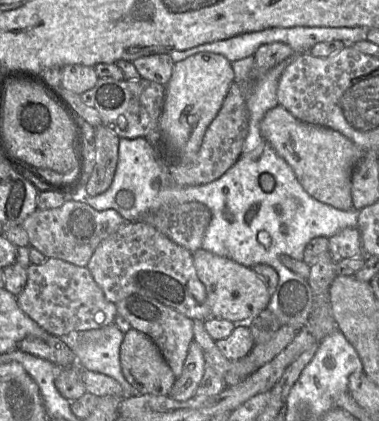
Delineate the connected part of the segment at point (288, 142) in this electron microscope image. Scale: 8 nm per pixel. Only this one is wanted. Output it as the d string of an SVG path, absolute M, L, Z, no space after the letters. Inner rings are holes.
M281 105L266 112L260 130L276 153L291 166L310 196L339 210L352 209L351 175L363 152L349 138L329 127L301 121Z

